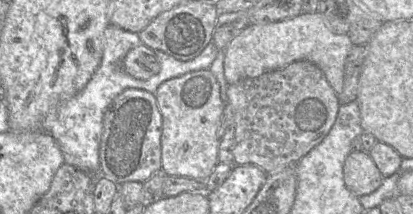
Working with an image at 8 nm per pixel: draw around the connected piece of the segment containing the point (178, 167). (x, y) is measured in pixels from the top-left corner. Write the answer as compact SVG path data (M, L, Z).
M209 69L189 72L160 84L155 97L162 115L162 170L168 176L205 182L218 163L224 105L217 80Z

